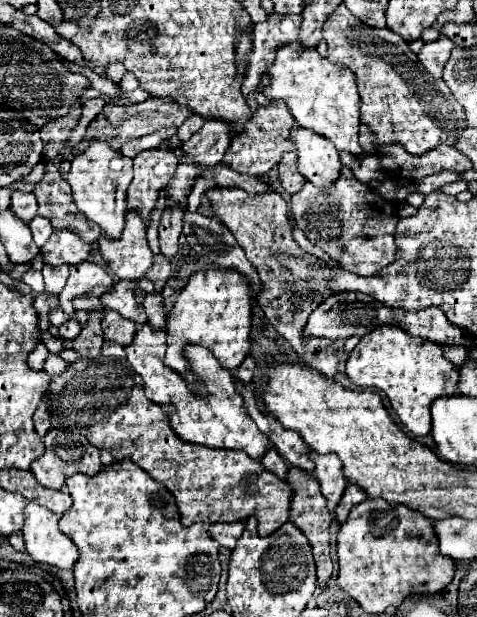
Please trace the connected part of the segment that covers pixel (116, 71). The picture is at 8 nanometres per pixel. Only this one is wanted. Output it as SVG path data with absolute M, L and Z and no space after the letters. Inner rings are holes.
M115 62L115 64L111 64L109 68L107 68L107 78L109 80L113 80L113 82L121 82L121 78L127 74L127 68L121 64L121 62Z

